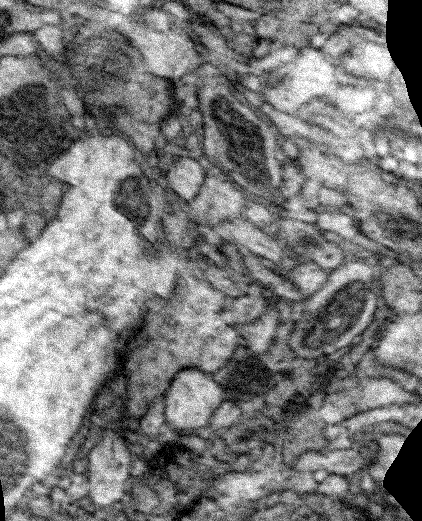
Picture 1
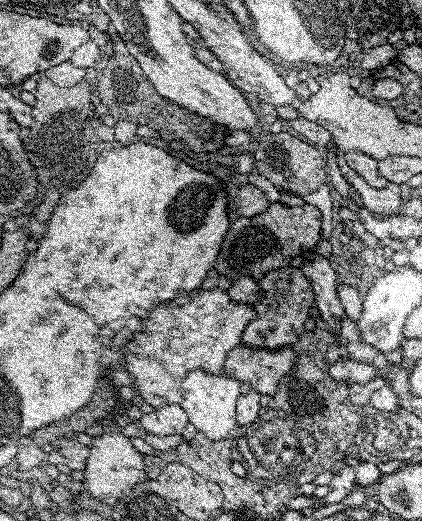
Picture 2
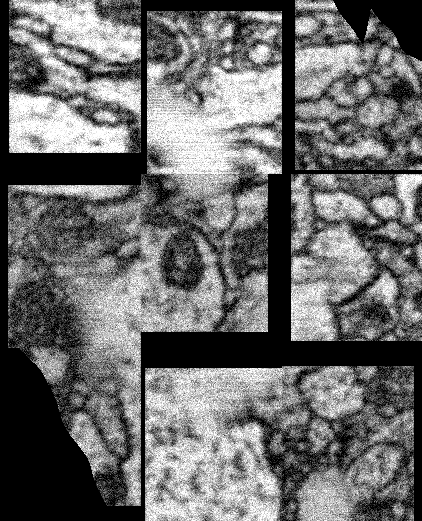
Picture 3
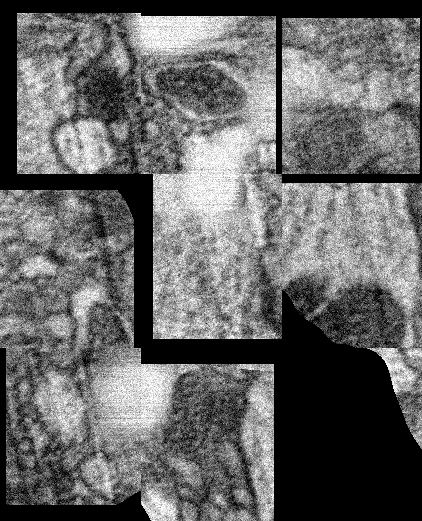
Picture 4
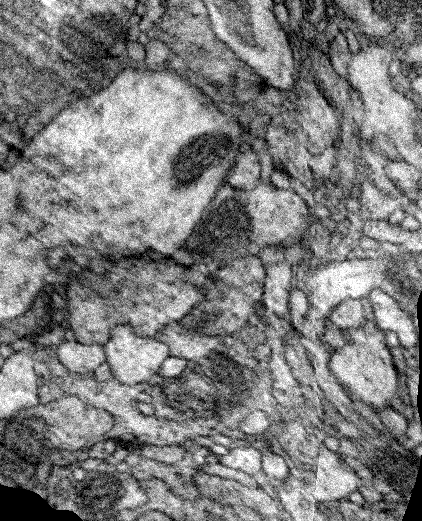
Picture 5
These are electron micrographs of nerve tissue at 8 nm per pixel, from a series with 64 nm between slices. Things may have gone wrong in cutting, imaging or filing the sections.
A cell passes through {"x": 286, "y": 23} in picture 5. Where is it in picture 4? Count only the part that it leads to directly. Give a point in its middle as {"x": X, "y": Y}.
{"x": 351, "y": 69}

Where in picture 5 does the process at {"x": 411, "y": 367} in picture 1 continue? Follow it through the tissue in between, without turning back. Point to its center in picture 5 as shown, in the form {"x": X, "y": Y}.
{"x": 368, "y": 369}

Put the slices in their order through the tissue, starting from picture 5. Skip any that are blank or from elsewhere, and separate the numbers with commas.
5, 2, 3, 4, 1

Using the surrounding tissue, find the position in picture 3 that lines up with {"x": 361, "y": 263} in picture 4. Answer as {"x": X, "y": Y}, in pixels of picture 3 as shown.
{"x": 214, "y": 506}

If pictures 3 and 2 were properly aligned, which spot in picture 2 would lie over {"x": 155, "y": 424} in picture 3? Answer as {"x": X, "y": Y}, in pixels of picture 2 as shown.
{"x": 69, "y": 280}

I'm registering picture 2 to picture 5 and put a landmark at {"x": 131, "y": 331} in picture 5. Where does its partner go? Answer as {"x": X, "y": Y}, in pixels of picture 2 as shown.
{"x": 197, "y": 380}

